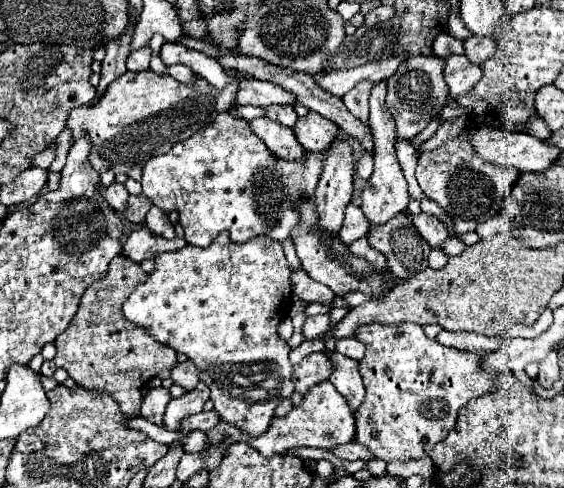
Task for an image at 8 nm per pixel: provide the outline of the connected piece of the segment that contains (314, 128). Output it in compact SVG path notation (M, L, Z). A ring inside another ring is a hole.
M317 112L299 118L293 128L299 144L305 150L325 150L337 136L337 126Z

